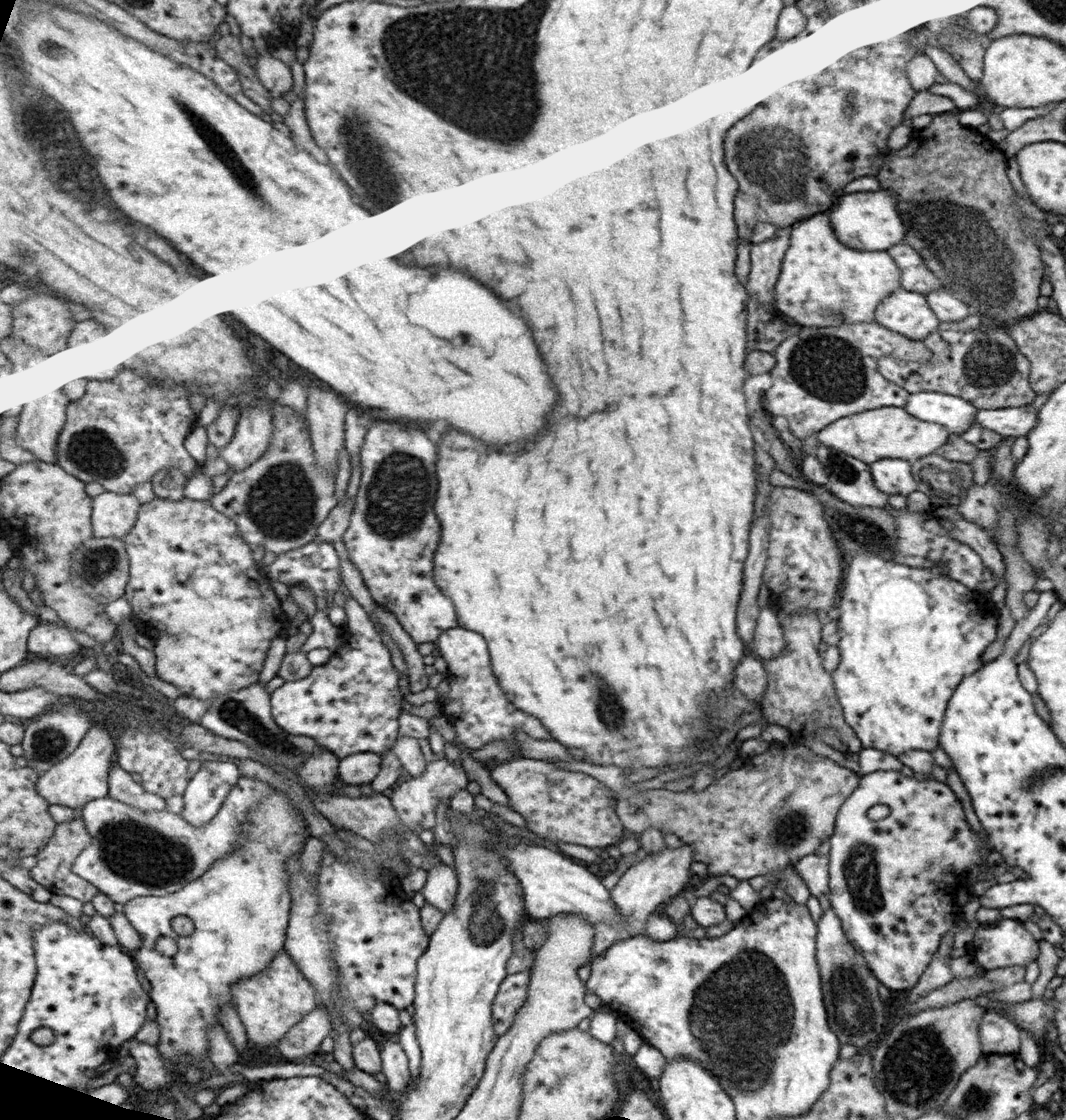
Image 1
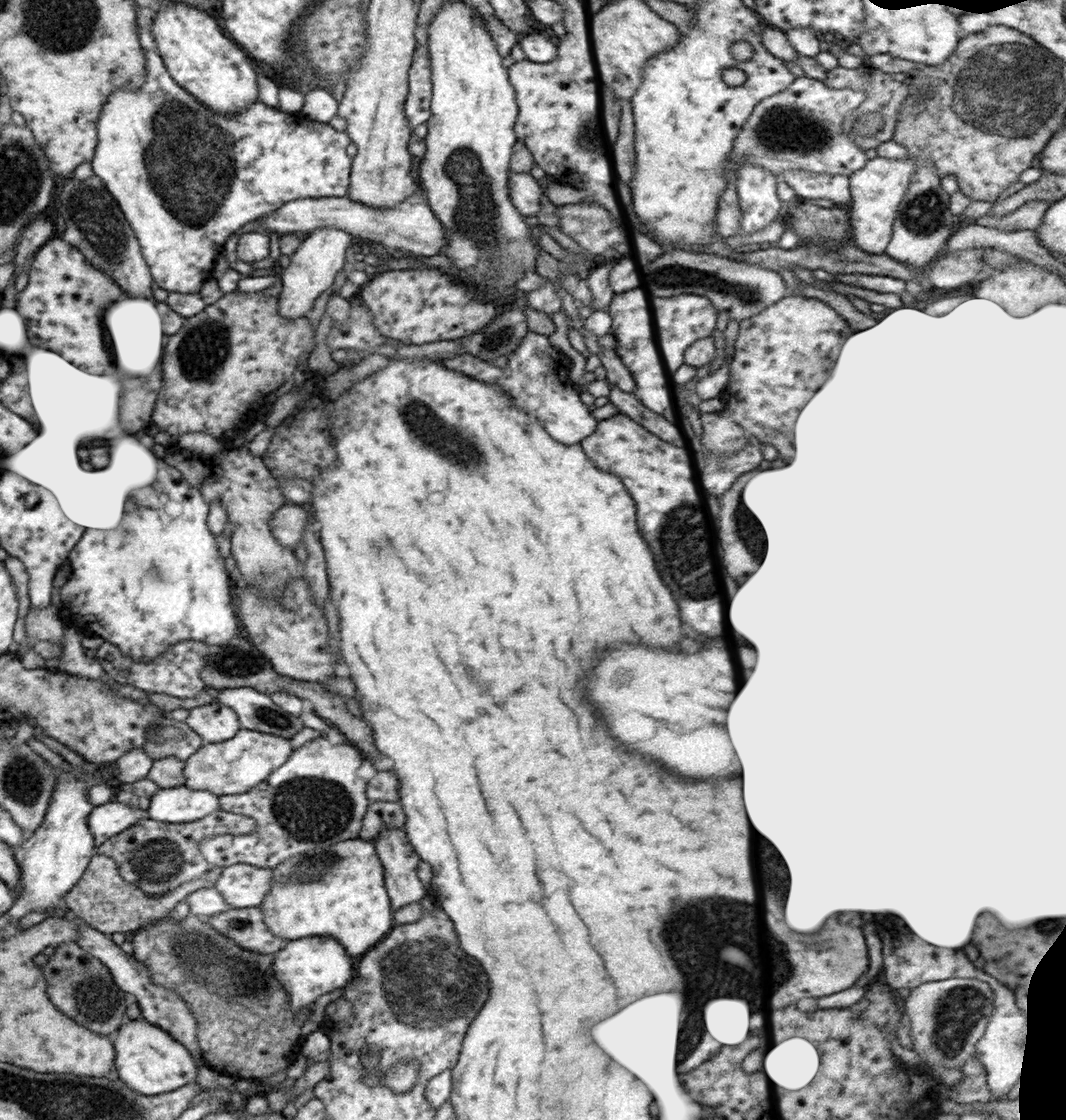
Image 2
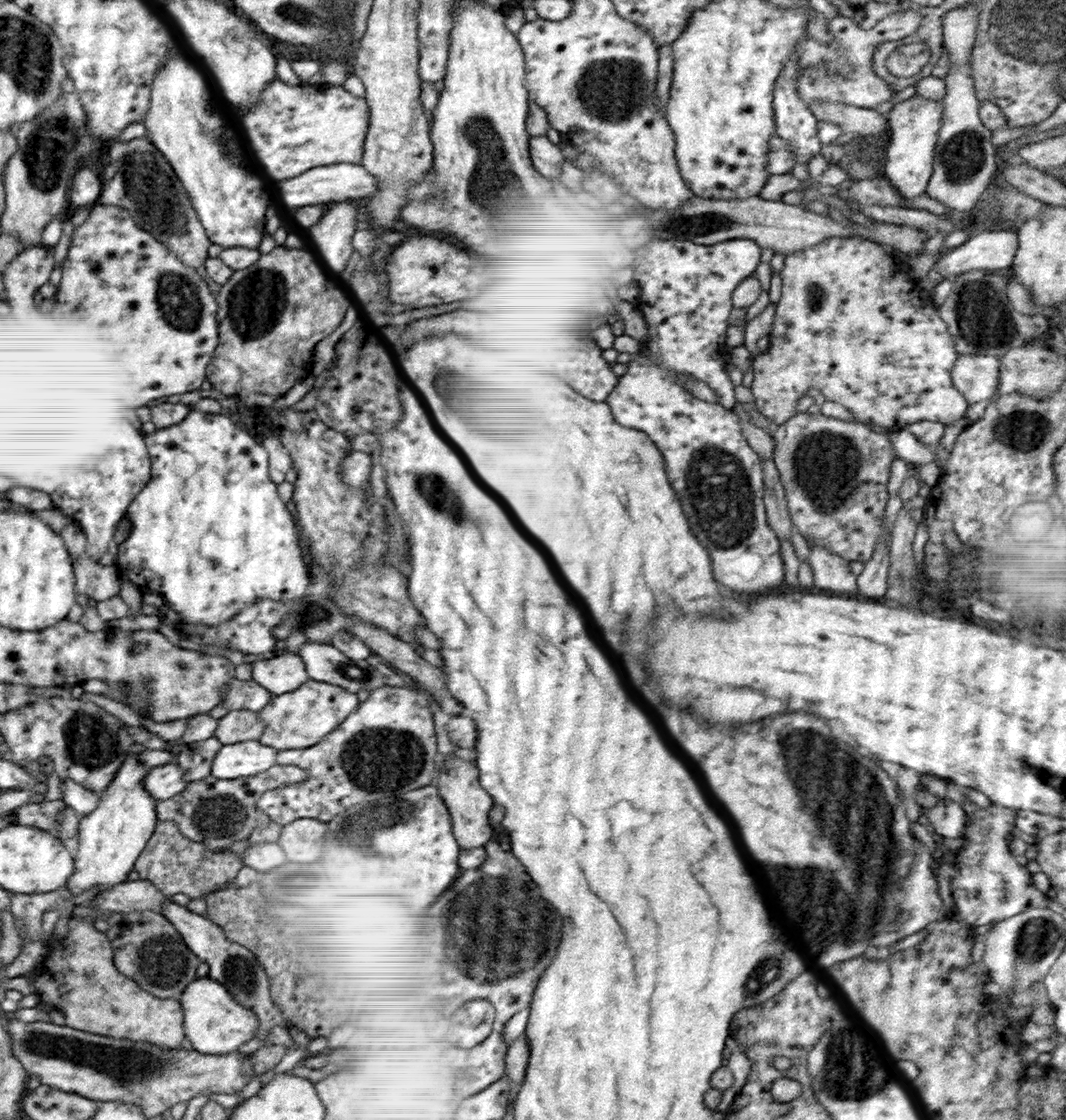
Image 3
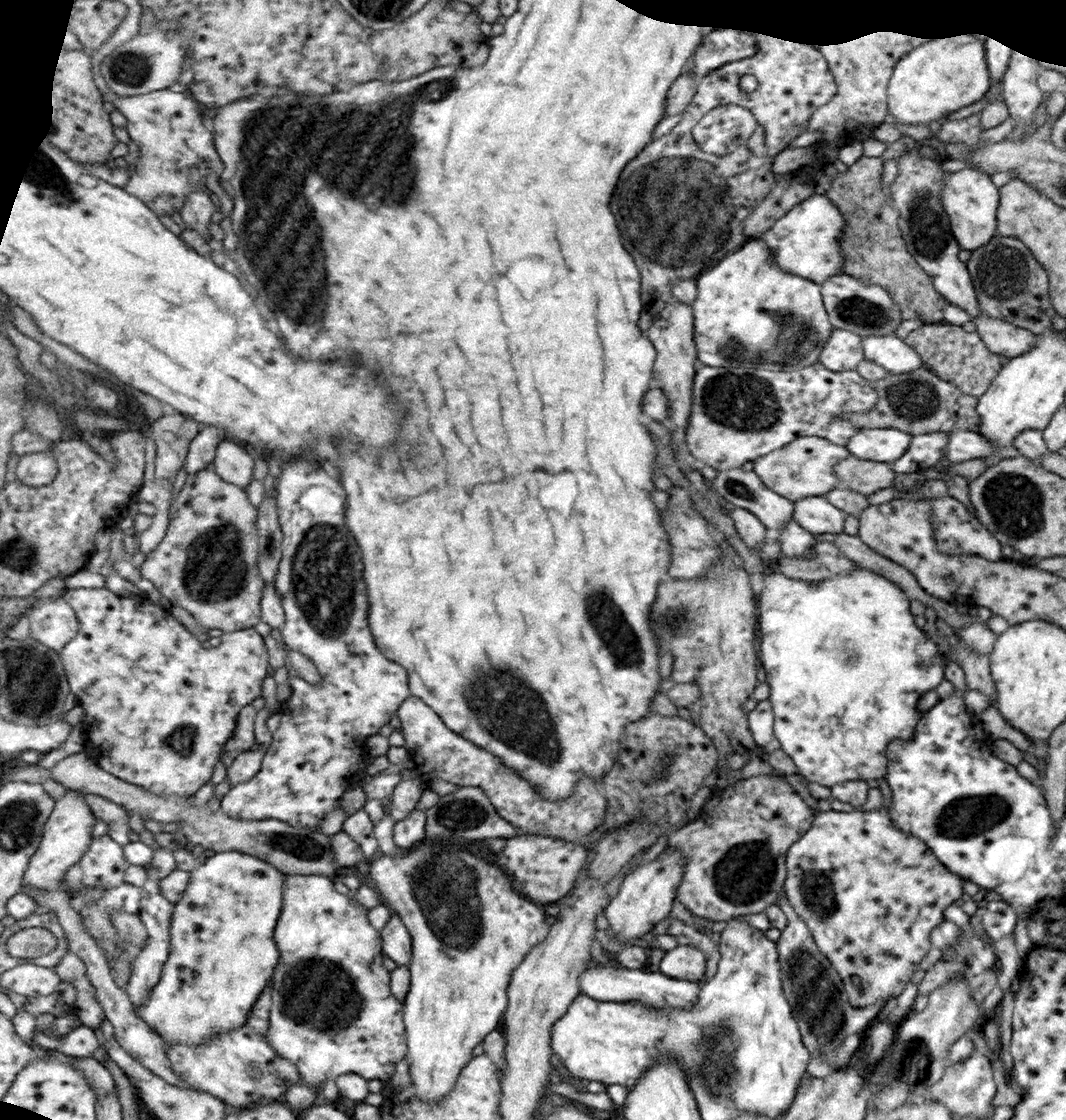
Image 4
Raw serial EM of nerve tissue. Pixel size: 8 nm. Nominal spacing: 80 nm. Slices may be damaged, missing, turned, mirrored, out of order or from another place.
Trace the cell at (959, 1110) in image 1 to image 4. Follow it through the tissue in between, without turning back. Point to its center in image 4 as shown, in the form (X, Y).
(966, 1089)

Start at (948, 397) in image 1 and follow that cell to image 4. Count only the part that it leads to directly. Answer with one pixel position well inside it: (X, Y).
(882, 444)

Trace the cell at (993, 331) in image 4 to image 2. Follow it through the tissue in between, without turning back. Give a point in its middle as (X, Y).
(31, 1032)

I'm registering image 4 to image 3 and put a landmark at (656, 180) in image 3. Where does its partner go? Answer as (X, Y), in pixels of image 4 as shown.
(303, 897)

